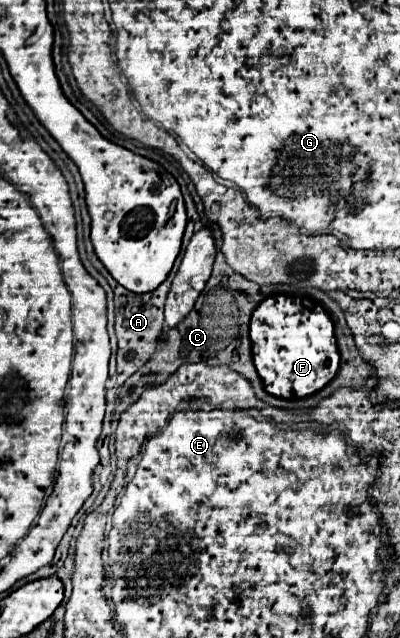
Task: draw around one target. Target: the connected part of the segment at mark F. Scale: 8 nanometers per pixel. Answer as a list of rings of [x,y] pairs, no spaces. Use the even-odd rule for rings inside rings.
[[[282,293],[266,297],[252,313],[250,339],[258,375],[262,377],[266,391],[276,397],[300,399],[320,391],[334,379],[340,365],[332,317],[318,303],[310,307],[304,305],[302,297]]]

